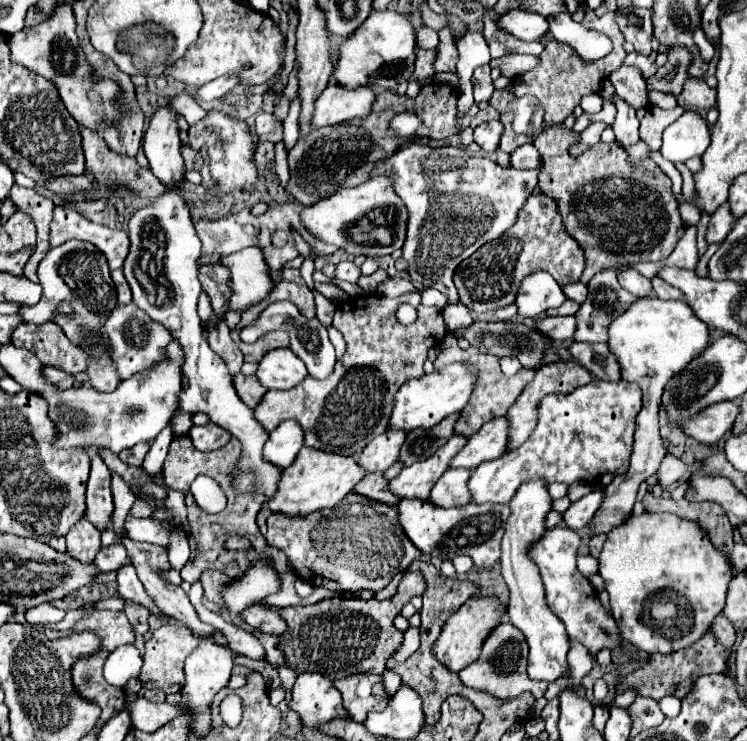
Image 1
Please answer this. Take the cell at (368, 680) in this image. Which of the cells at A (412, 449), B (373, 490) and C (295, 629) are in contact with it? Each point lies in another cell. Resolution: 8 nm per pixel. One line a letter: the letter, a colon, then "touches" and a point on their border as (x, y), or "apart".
A: apart
B: apart
C: touches (358, 673)

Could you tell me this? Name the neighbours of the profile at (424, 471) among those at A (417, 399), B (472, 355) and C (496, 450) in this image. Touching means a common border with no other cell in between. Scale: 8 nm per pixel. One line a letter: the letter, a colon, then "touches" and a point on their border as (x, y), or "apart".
A: apart
B: touches (461, 435)
C: touches (456, 453)

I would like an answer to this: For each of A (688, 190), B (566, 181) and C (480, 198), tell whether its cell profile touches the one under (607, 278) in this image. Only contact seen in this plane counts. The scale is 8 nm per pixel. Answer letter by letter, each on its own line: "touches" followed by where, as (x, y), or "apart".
A: apart
B: touches (599, 272)
C: apart

